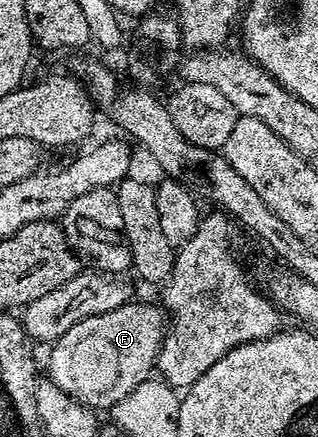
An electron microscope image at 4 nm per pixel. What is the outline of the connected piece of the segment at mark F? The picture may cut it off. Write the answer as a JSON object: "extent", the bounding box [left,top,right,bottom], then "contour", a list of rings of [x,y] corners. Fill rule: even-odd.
{"extent":[47,300,167,408],"contour":[[[132,300],[114,311],[79,320],[52,343],[47,378],[76,402],[90,408],[112,408],[154,373],[167,329],[166,311],[157,306]]]}

